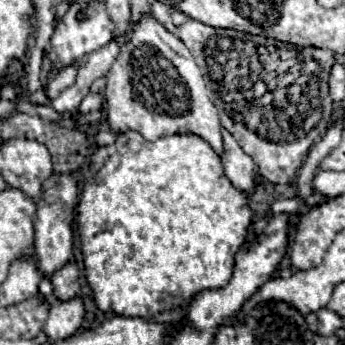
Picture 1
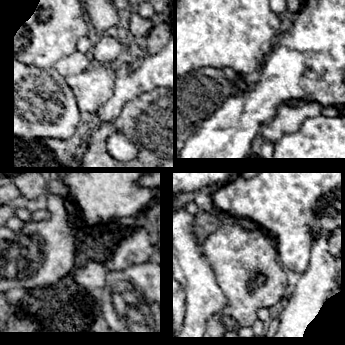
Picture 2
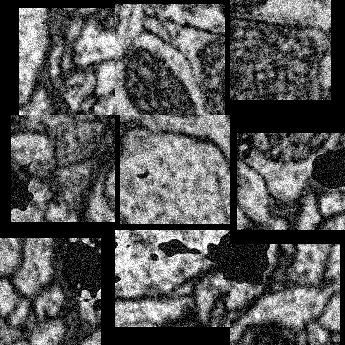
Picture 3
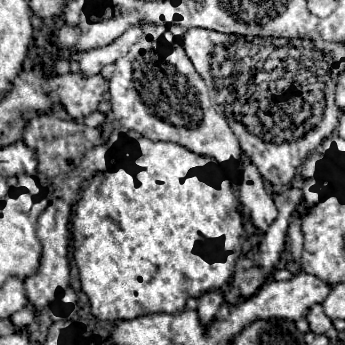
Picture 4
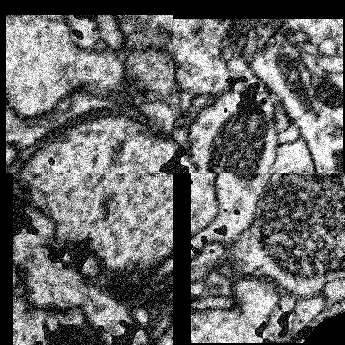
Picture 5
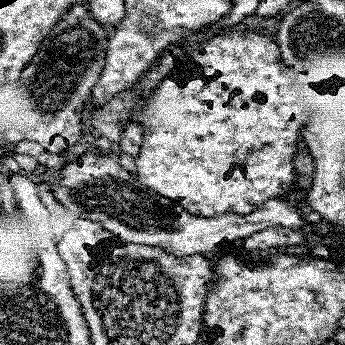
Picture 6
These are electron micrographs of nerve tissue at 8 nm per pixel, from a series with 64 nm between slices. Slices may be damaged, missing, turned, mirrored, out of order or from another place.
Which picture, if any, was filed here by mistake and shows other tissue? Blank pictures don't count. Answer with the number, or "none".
2

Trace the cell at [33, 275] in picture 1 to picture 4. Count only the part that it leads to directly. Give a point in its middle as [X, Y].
[12, 298]

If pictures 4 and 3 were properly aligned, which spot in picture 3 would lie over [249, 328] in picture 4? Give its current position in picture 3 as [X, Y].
[243, 341]

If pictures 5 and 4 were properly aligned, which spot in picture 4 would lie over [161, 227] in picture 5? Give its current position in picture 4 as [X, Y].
[210, 218]

